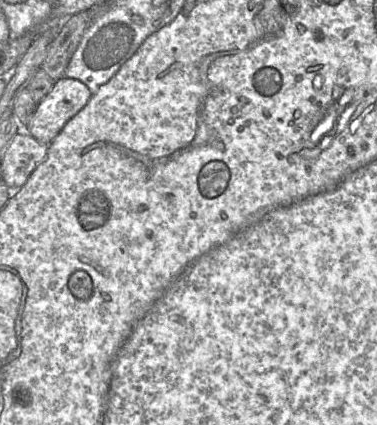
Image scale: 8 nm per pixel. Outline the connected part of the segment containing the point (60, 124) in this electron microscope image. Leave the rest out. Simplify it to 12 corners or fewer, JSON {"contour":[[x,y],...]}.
{"contour":[[63,76],[37,103],[24,131],[49,144],[91,96]]}

